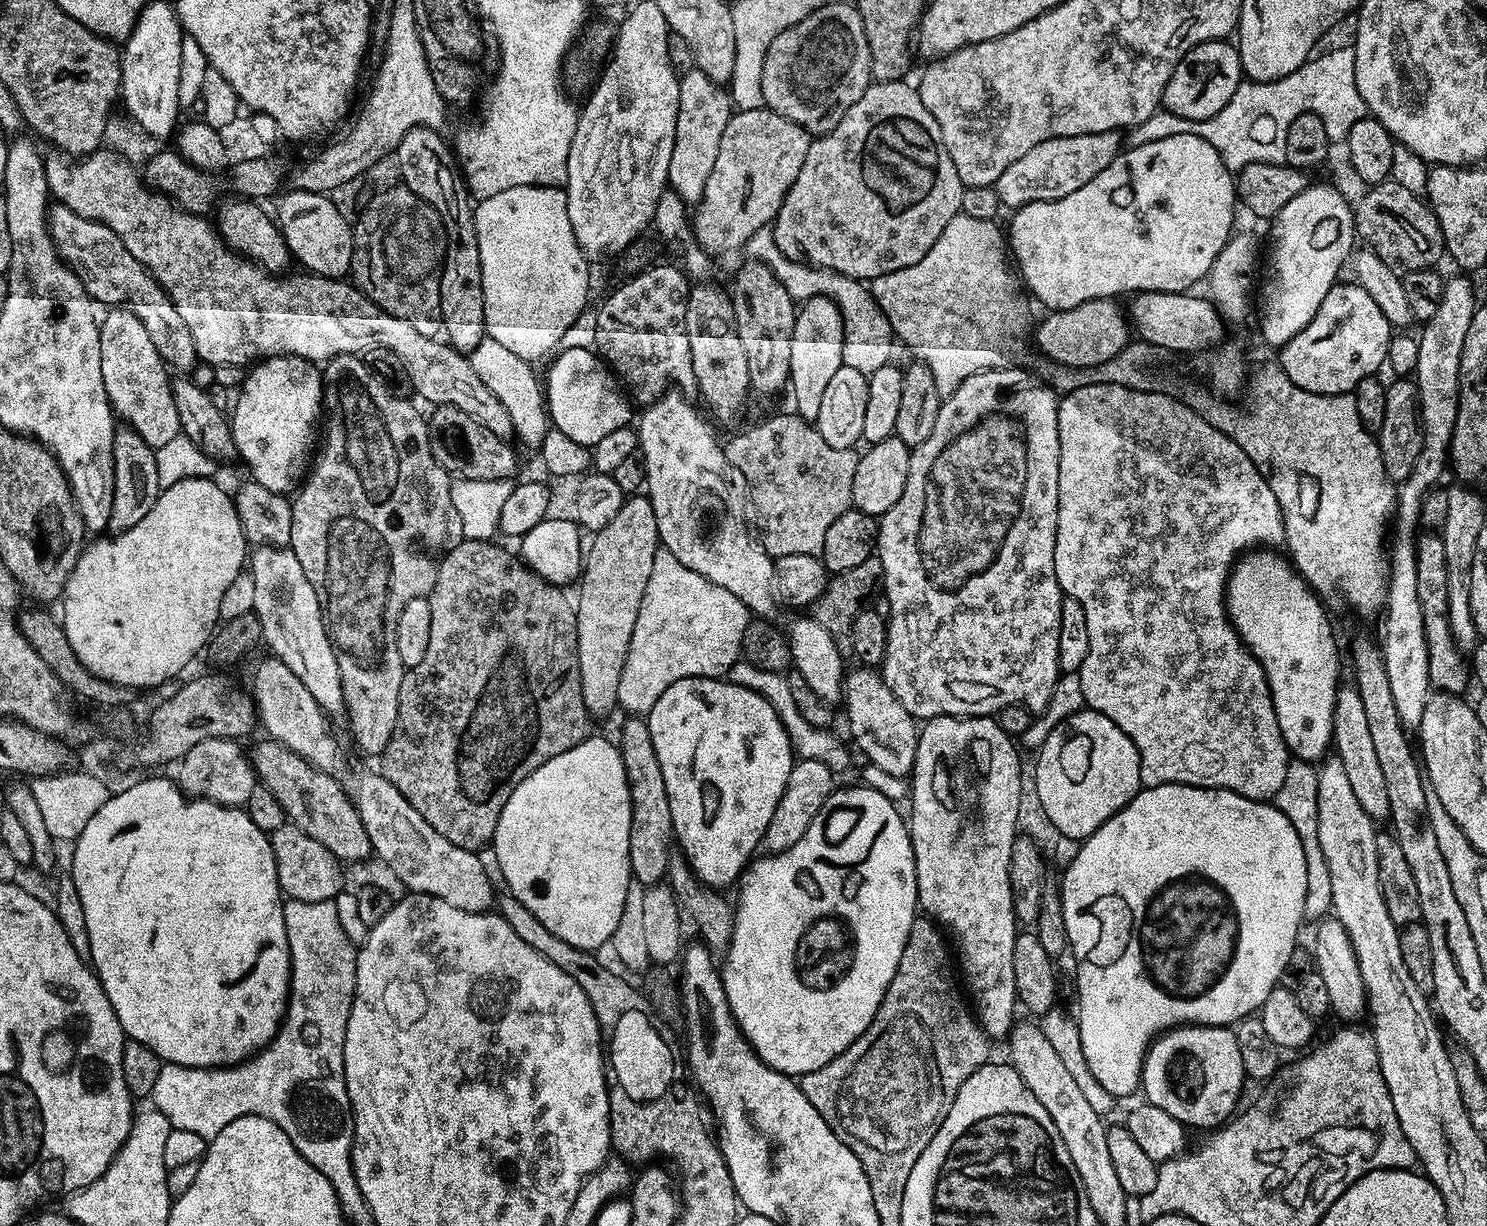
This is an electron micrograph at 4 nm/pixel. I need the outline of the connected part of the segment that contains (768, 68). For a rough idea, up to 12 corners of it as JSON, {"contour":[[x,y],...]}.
{"contour":[[855,3],[782,30],[762,98],[829,132],[865,87]]}

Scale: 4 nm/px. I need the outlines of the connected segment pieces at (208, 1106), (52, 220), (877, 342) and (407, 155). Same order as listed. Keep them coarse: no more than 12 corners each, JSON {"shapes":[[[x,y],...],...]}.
{"shapes":[[[332,900],[283,905],[275,1036],[227,1068],[161,1063],[150,1100],[211,1138],[274,1122],[337,1194],[357,945]],[[52,202],[56,252],[97,305],[123,306],[165,365],[191,373],[190,330],[110,226]],[[783,256],[759,259],[793,301],[829,296],[844,324],[841,361],[889,363],[894,333],[861,281]],[[406,130],[399,179],[439,211],[440,326],[458,352],[486,338],[474,208],[449,141]]]}

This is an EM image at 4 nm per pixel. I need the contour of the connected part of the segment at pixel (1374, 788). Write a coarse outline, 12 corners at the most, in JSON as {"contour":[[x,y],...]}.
{"contour":[[1355,687],[1337,689],[1331,745],[1354,798],[1387,817],[1365,707]]}

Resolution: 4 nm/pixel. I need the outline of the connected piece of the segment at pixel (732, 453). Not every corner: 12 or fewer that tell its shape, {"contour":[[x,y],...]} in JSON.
{"contour":[[772,416],[723,445],[776,556],[816,556],[857,457]]}

